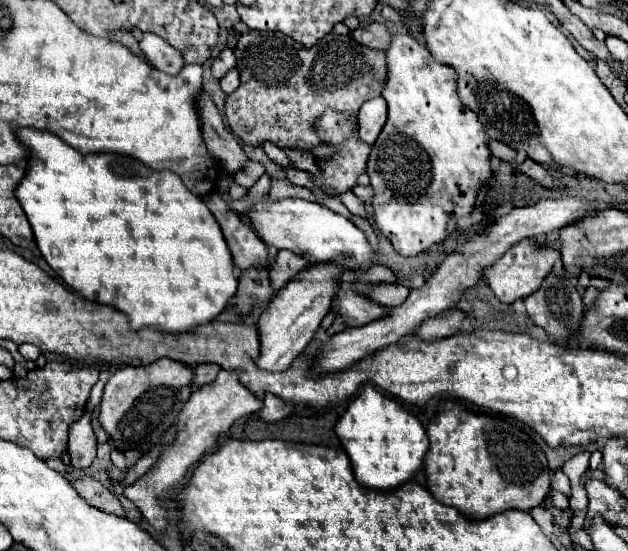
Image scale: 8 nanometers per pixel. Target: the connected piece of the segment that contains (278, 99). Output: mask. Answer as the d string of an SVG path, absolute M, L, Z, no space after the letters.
M249 31L243 33L235 47L237 57L237 69L241 73L241 87L231 93L225 101L225 117L229 121L231 131L243 139L249 145L261 145L263 141L271 141L277 147L299 147L309 151L311 145L321 145L321 139L315 131L315 119L325 109L337 109L337 111L349 111L357 115L359 107L371 99L381 95L387 79L387 59L385 51L361 47L355 39L349 35L325 35L315 47L307 49L295 39L269 31Z

